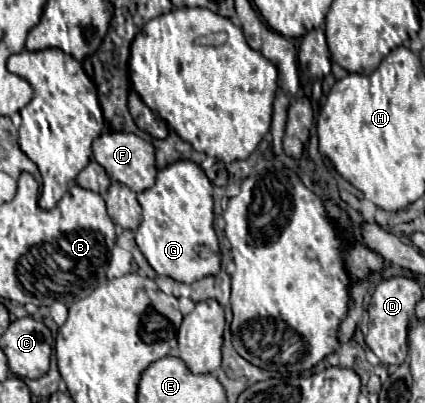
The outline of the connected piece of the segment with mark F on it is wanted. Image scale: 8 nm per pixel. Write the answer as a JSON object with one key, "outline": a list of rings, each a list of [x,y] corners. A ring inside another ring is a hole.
{"outline":[[[115,131],[115,133],[99,135],[99,139],[95,139],[95,143],[93,143],[93,155],[95,155],[95,161],[107,171],[111,181],[119,181],[119,183],[127,185],[129,189],[133,189],[135,193],[141,193],[155,185],[155,175],[157,175],[155,149],[151,143],[147,143],[145,139],[141,139],[133,133]]]}

